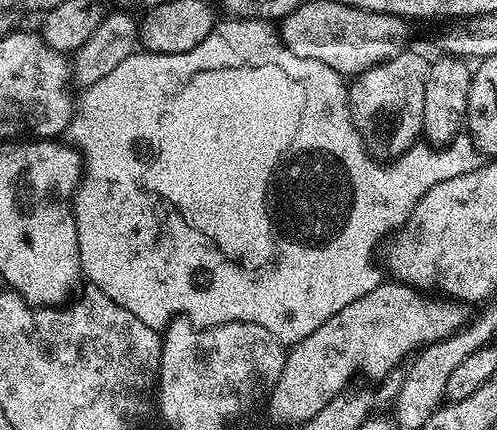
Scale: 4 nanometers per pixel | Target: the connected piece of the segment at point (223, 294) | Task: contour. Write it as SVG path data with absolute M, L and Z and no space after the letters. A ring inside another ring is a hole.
M248 18L226 21L220 21L217 29L206 40L184 54L150 52L130 54L128 58L121 60L121 64L117 64L117 68L113 68L113 72L109 72L109 76L101 76L101 80L97 80L92 86L88 86L82 91L84 94L83 98L81 94L79 111L72 118L69 127L70 137L75 137L74 145L83 155L85 161L85 179L80 185L78 195L73 203L79 224L81 264L85 267L85 278L90 285L98 287L101 292L105 292L105 296L109 296L109 300L113 300L113 304L121 304L121 308L125 308L125 312L133 312L133 316L137 316L137 320L141 320L141 324L149 324L149 328L154 330L162 331L171 322L171 319L180 316L186 316L192 322L202 323L203 326L220 326L226 322L248 322L249 324L261 324L261 328L265 328L265 332L273 332L273 336L277 336L277 340L281 343L294 344L305 340L305 336L309 336L309 332L317 332L317 328L321 328L321 324L325 324L325 320L337 316L337 312L341 312L341 308L346 308L348 304L353 304L353 300L361 300L361 296L365 296L365 292L373 292L373 288L377 288L385 278L385 274L382 274L381 271L371 270L371 257L374 256L379 241L390 230L395 232L407 225L407 219L411 217L421 198L433 188L433 184L441 184L441 180L453 180L453 176L461 176L465 172L475 169L480 165L481 158L476 151L475 142L466 132L460 133L454 142L443 149L430 144L416 144L397 159L383 161L376 158L363 143L363 137L357 132L351 119L347 103L348 83L345 81L344 75L333 72L333 68L321 64L321 60L305 60L301 56L293 56L293 52L289 52L289 48L285 48L285 44L279 38L276 27L272 23L258 22Z

